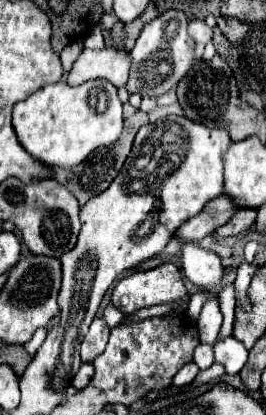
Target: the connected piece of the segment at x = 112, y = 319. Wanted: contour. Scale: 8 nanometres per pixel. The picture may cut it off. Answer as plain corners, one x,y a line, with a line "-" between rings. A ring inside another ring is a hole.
107,305
105,311
103,311
103,319
105,319
105,323
113,329
113,327
117,327
117,325
123,321
123,315
121,315
113,305

